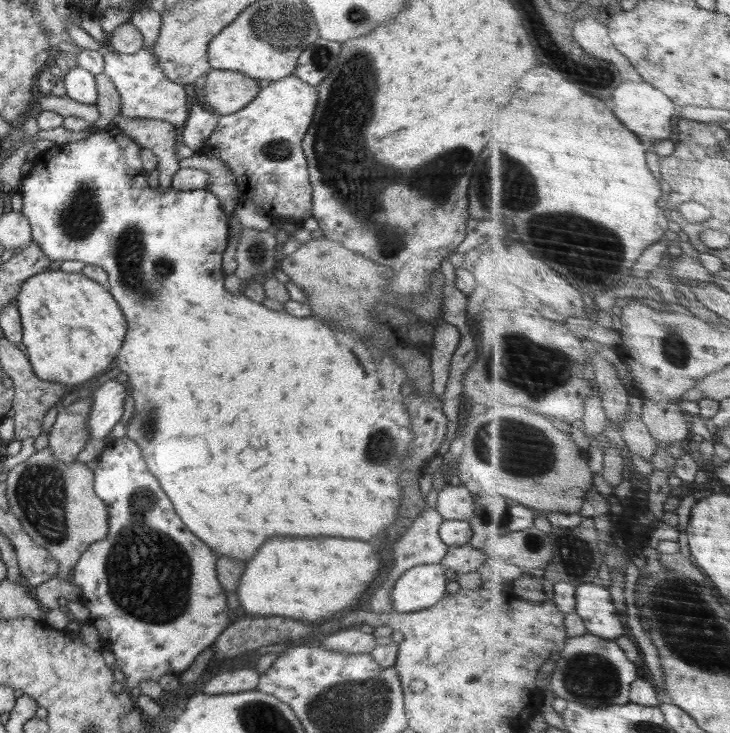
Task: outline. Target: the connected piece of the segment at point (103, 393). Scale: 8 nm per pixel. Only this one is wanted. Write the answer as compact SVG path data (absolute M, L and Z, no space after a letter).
M110 379L94 391L92 409L88 415L90 439L106 438L112 432L112 428L122 420L127 388L128 386L121 382Z

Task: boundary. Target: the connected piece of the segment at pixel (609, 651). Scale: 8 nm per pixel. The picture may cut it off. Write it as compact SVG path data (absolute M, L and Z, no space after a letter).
M594 633L572 638L561 652L558 668L550 679L538 678L540 686L569 701L578 701L590 707L608 707L632 702L632 685L638 677L636 664L613 640Z

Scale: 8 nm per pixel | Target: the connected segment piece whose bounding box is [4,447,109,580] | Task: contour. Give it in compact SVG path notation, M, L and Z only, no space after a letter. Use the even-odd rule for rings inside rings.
M46 447L36 451L26 461L14 466L7 472L6 498L10 509L21 523L26 535L41 548L50 552L57 563L57 577L62 580L70 578L82 553L93 543L106 539L109 532L108 514L104 501L95 493L94 473L87 464L74 461L64 464L52 456L52 450Z

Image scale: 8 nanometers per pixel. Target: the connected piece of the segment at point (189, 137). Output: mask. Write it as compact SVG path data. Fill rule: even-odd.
M198 104L194 105L188 113L186 122L180 128L178 143L186 144L195 153L199 152L204 146L204 141L208 139L208 135L214 131L218 119L212 110L206 111Z

